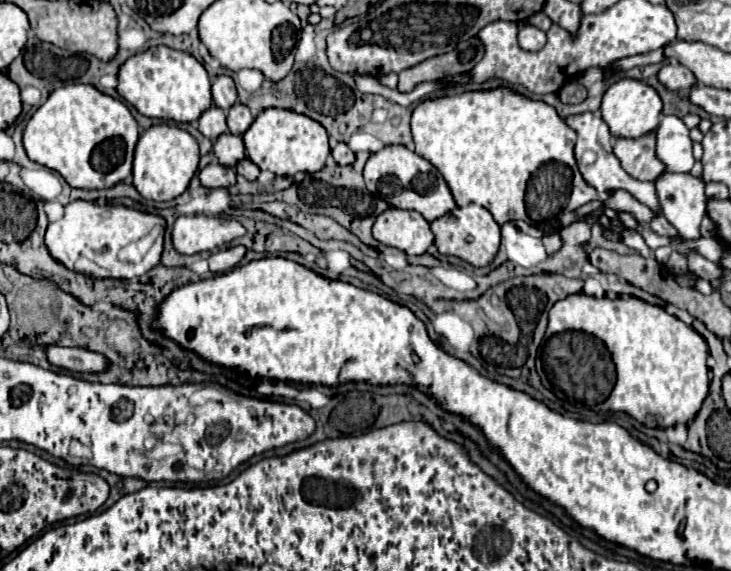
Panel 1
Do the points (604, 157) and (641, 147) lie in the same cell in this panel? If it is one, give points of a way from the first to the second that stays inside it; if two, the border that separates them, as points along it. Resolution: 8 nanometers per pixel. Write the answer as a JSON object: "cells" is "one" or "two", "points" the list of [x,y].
{"cells":"two","points":[[614,139],[613,151],[616,158],[620,160],[622,168],[632,178],[640,182],[655,183]]}

